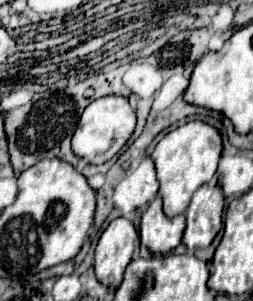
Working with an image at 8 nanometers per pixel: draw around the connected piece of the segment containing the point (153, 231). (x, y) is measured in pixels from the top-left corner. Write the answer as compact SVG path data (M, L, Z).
M161 198L149 204L141 218L139 234L141 244L153 254L169 254L181 244L181 236L185 230L185 216L179 214L175 218L167 218L161 210Z

